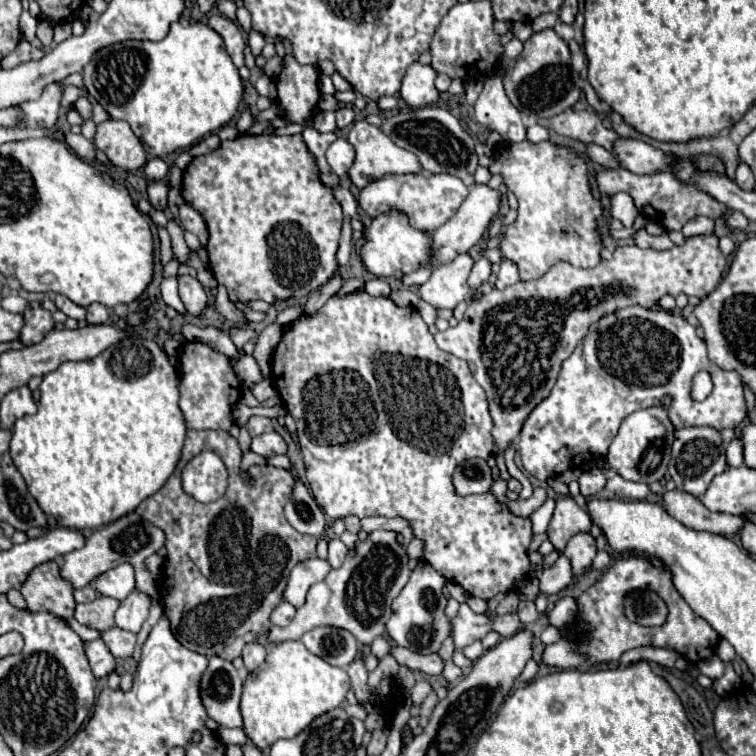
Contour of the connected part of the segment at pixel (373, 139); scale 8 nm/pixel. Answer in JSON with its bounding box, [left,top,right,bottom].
[347,120,421,188]

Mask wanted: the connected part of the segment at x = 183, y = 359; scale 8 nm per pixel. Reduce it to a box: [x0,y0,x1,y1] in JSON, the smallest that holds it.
[179,342,237,430]

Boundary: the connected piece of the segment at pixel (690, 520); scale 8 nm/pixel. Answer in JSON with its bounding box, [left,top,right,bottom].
[661,490,743,534]

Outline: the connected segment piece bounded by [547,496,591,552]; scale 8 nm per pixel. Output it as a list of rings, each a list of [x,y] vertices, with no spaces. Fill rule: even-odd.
[[[563,496],[555,504],[555,512],[549,522],[547,536],[555,546],[555,550],[563,552],[569,536],[589,530],[589,526],[591,526],[589,514],[585,514],[585,510],[579,508],[579,504],[571,496]]]

